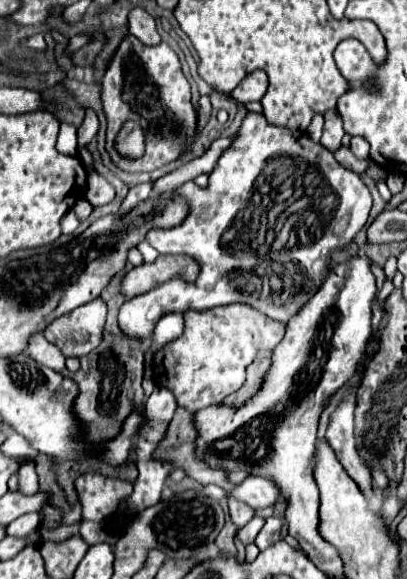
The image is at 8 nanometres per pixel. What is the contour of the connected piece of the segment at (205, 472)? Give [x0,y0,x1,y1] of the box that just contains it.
[155,408,235,490]

